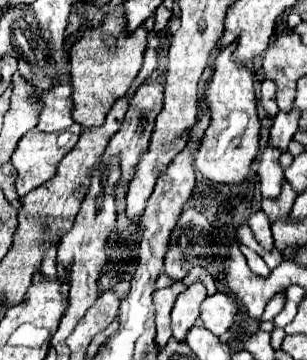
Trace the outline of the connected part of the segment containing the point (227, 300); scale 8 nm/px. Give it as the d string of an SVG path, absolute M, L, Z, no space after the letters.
M214 293L202 301L200 321L208 331L220 337L230 329L236 313L238 313L238 305L234 297L224 295L224 293Z

